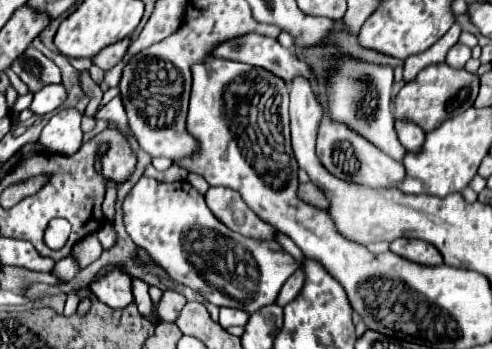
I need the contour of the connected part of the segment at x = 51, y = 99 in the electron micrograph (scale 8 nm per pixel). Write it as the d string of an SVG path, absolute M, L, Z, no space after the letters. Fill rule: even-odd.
M51 84L39 92L35 92L33 96L33 104L31 110L39 116L55 112L57 108L61 108L67 100L67 88L63 84Z

